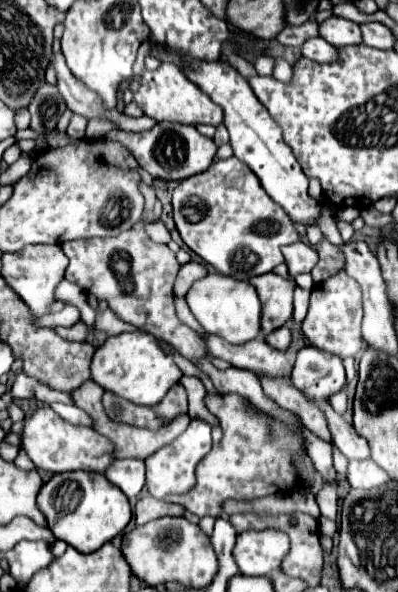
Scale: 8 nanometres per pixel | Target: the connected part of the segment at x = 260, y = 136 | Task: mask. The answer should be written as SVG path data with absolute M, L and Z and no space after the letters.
M155 43L151 47L149 55L159 59L161 63L179 65L189 81L193 81L199 89L203 89L211 97L211 101L215 101L217 105L223 107L223 111L225 111L223 125L229 131L235 157L251 167L251 171L259 177L267 195L273 197L273 201L287 211L291 221L301 223L305 227L317 225L317 219L321 217L321 203L317 203L309 195L309 179L301 171L293 151L287 149L287 145L281 137L279 125L271 119L267 109L259 103L259 99L255 97L247 79L243 75L239 75L239 71L229 61L223 61L223 59L217 59L217 61L191 59L191 65L185 67L181 55L175 55L169 49L159 49Z

